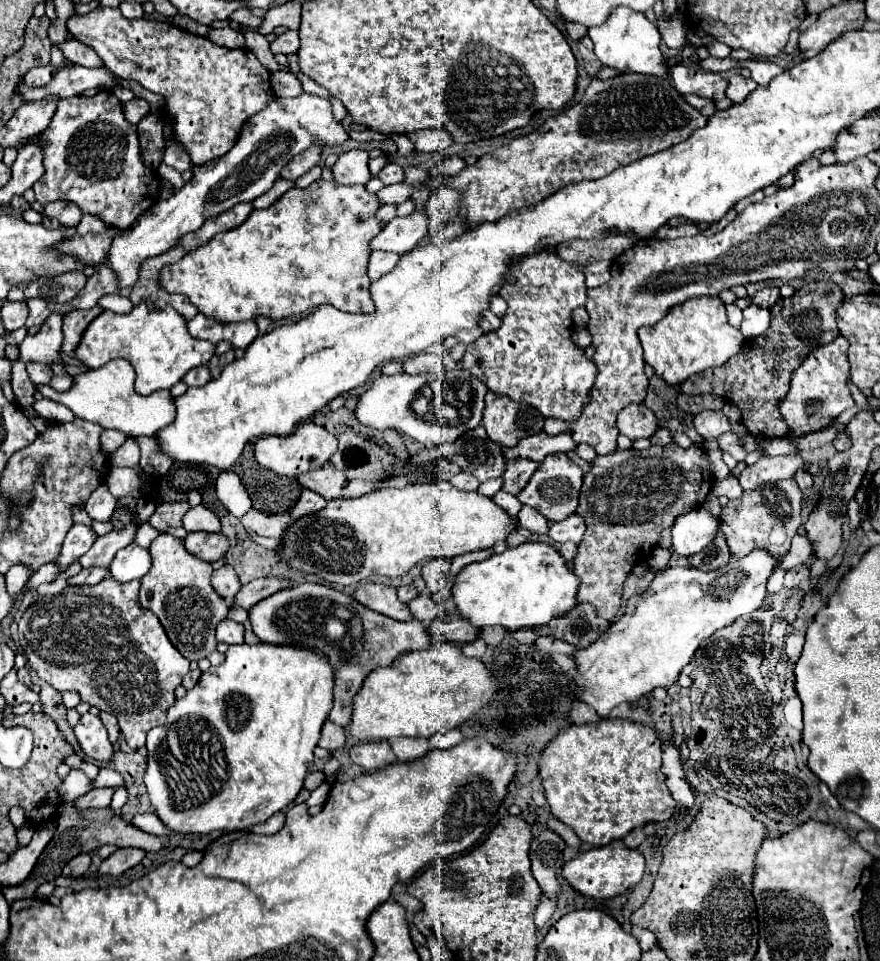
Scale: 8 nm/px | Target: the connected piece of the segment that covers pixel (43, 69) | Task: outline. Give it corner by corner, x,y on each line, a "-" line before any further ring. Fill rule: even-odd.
35,66
31,68
27,74
25,74
25,86
29,88
39,88
39,86
45,86
47,82
51,82
55,70
51,66

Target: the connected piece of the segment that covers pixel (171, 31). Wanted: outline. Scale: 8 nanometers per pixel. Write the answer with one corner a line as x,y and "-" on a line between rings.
99,6
83,16
73,14
67,22
67,30
77,40
91,46
113,74
117,74
123,80
135,80
147,90
159,92
165,96
165,108
169,116
173,118
173,138
175,138
173,142
183,146
189,152
191,162
195,166
225,156
227,150
231,150
231,146
237,142
239,128
251,116
261,112
271,100
275,100
275,94
269,82
269,70
261,66
261,62
249,50
245,48
229,50
229,48
217,46
209,38
195,36
169,22
147,20
147,18
127,20
121,16
119,8

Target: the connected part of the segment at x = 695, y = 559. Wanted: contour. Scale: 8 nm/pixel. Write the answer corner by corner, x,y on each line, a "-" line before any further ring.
721,530
715,534
713,542
705,550
701,550
699,554
693,554
689,558
691,566
695,566
699,570
717,570
719,566
727,564
729,560
731,560
731,552
729,552
725,534

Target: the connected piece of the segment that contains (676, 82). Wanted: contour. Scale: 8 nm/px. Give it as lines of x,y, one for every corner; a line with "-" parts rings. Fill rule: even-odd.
675,64
671,66
671,82
679,94
697,94
701,98
713,100
717,108
733,106
733,102
725,94
729,82
715,72
705,72
705,70
695,70
695,66

